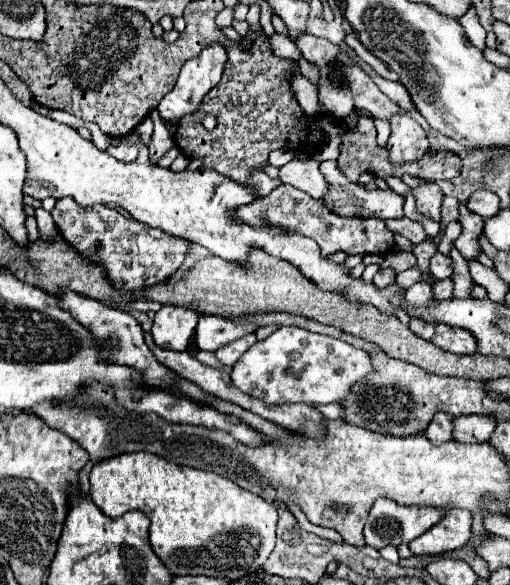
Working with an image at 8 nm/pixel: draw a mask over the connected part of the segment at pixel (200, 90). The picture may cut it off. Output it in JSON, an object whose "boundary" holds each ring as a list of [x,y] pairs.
{"boundary":[[[219,42],[209,44],[207,48],[201,50],[199,56],[187,60],[187,62],[183,64],[183,68],[181,68],[181,74],[179,74],[179,78],[177,78],[175,88],[173,88],[173,90],[159,102],[159,106],[157,106],[161,118],[163,118],[165,122],[177,122],[181,116],[195,112],[197,106],[199,106],[199,100],[201,100],[213,86],[219,84],[219,80],[221,80],[221,76],[223,76],[223,70],[225,70],[225,64],[227,64],[227,48],[225,48],[223,44],[219,44]]]}

